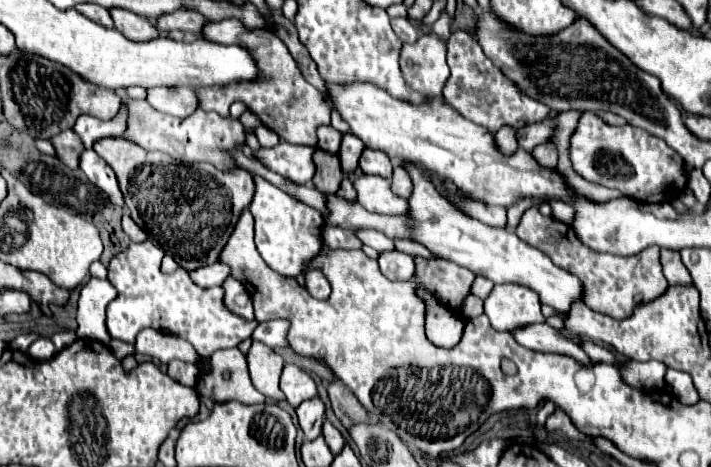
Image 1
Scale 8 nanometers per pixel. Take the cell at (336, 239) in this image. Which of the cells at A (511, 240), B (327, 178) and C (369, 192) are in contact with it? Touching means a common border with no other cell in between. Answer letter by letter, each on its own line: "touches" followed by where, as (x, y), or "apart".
A: touches (339, 226)
B: apart
C: apart

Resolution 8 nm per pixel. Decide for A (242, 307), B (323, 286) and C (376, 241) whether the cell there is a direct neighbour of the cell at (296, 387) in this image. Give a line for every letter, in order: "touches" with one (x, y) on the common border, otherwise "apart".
A: apart
B: apart
C: apart

